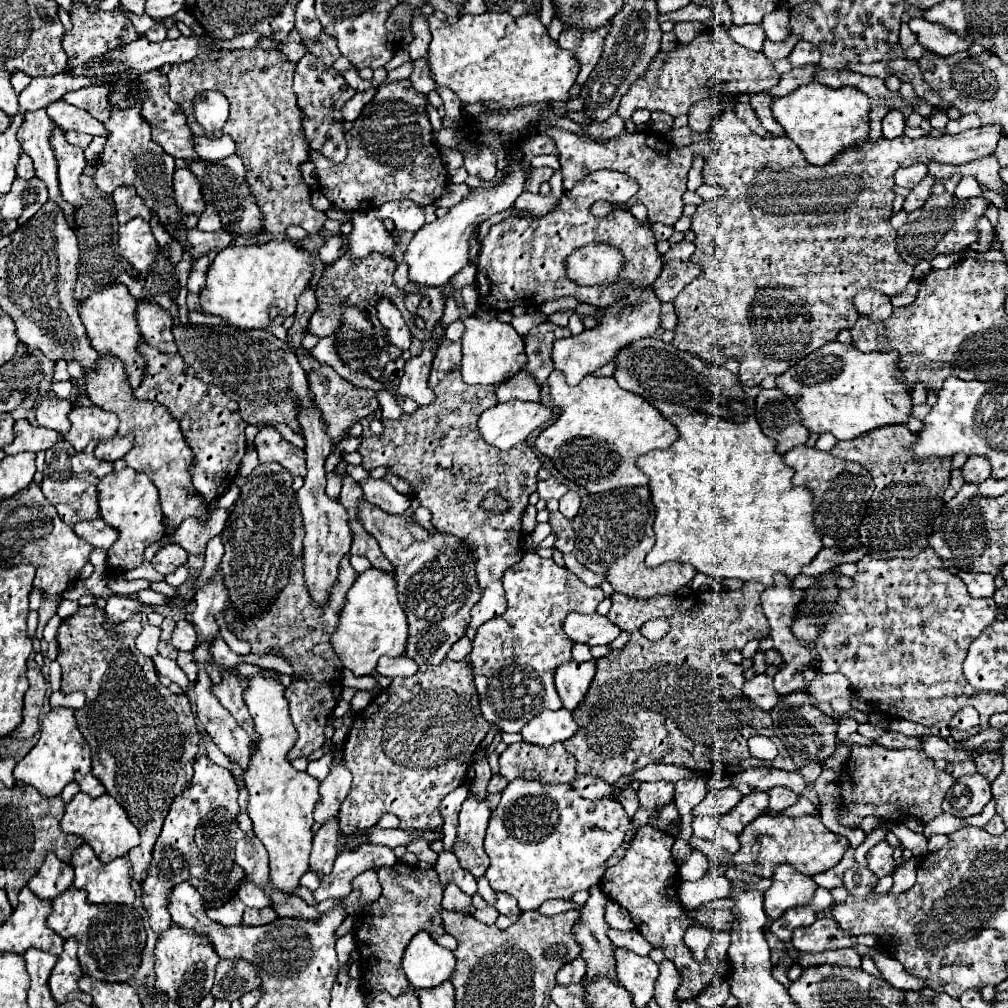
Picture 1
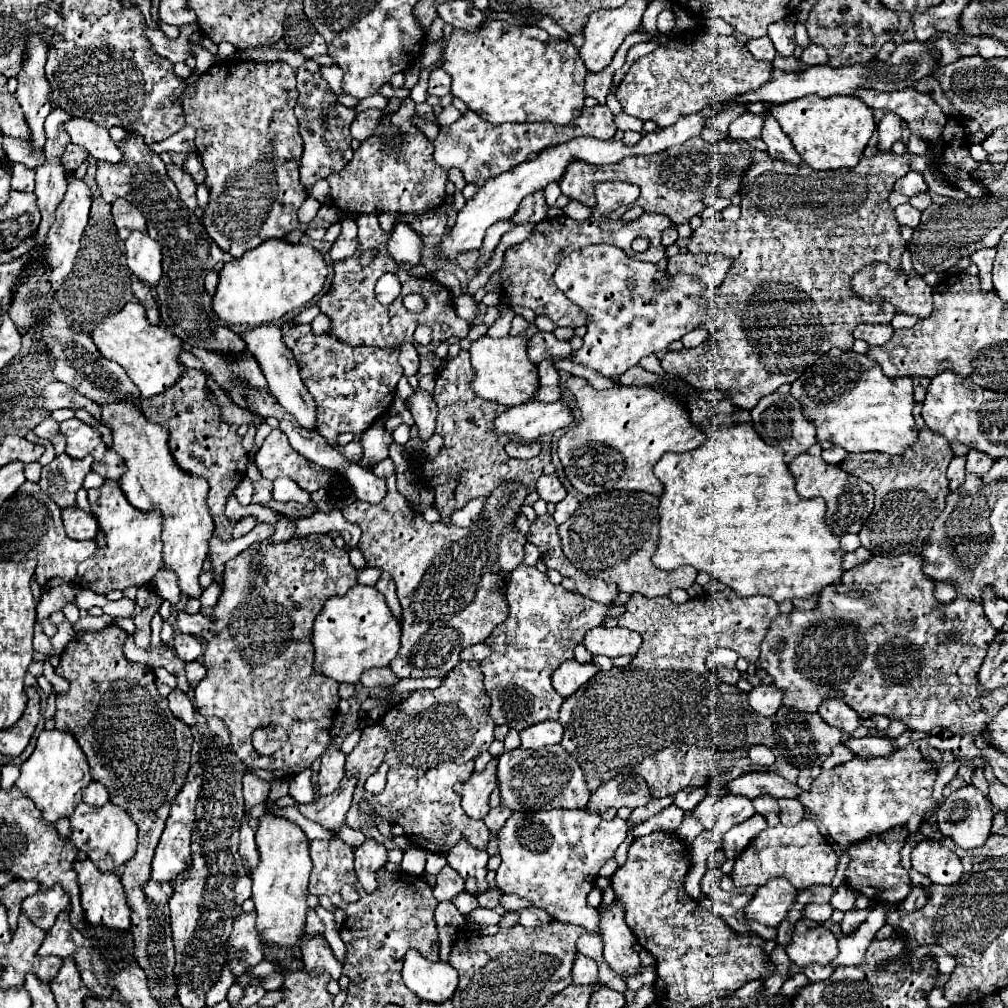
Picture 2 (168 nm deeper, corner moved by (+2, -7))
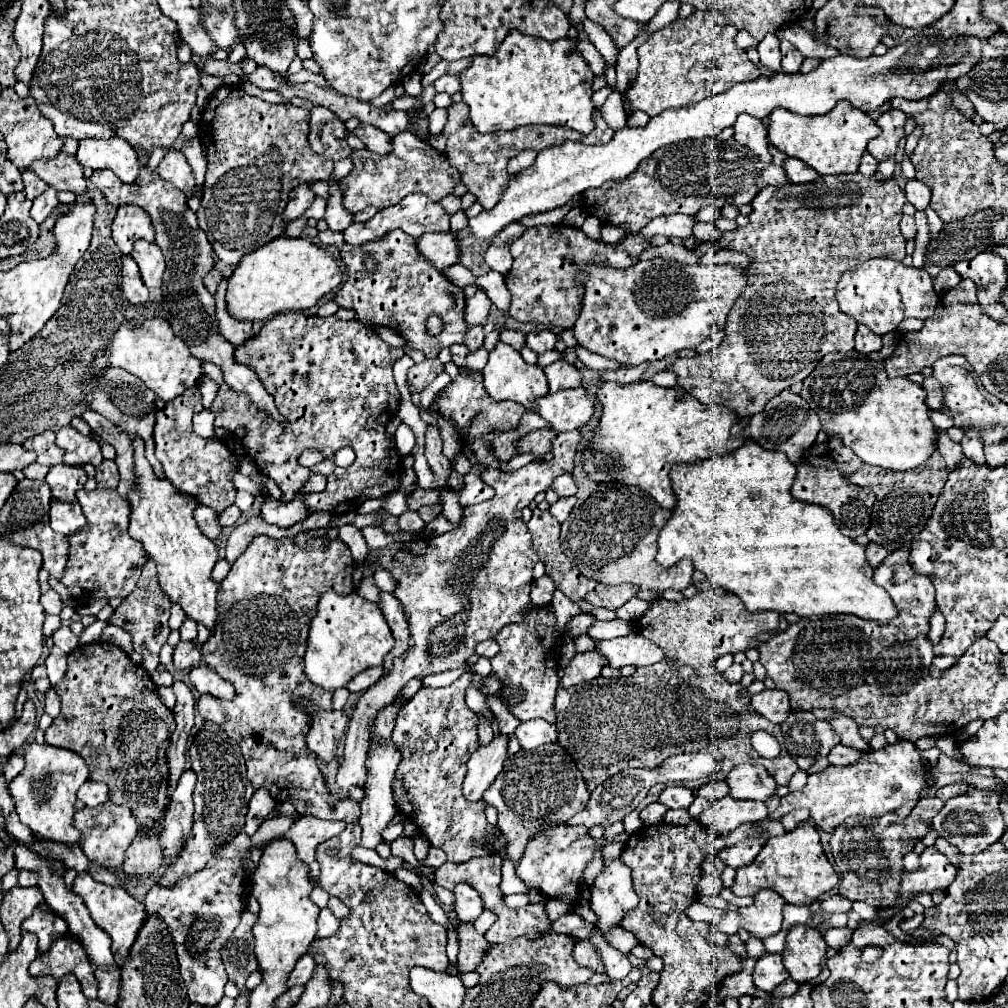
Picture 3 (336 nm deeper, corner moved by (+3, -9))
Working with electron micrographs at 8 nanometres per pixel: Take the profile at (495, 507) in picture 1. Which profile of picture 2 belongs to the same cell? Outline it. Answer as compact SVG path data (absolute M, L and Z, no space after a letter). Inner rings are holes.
M481 497L469 501L465 507L457 509L457 511L451 515L451 517L453 517L453 523L455 523L457 527L469 527L471 523L475 523L475 521L481 519L483 507L485 507L485 499L481 499Z

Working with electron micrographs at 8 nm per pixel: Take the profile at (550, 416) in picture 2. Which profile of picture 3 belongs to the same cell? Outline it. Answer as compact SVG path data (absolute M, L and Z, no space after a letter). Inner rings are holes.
M584 387L562 389L538 399L538 415L552 423L554 431L572 431L590 421L594 401L588 399Z

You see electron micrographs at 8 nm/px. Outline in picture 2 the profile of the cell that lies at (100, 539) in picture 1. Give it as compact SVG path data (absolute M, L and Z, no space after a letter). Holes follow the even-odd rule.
M69 507L69 509L61 511L61 515L63 515L65 533L67 533L69 539L79 539L79 541L95 539L97 521L89 513L85 513L85 511L77 509L77 507Z

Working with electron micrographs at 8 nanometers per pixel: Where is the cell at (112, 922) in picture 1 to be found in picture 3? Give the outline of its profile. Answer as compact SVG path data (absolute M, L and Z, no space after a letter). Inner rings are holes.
M68 937L54 941L50 951L44 955L38 955L36 961L32 961L32 965L30 965L32 977L50 975L56 981L60 981L60 977L64 977L68 973L76 975L76 979L82 985L82 993L88 999L96 999L98 981L94 977L94 971L90 969L86 953L78 941L68 939Z

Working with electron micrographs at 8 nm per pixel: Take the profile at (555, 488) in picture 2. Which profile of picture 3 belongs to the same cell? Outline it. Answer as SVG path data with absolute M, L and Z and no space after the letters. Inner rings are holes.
M564 473L562 477L556 477L556 481L554 481L552 487L556 489L556 493L560 497L570 497L570 495L576 495L576 491L578 491L576 481L574 481L574 477L570 473Z

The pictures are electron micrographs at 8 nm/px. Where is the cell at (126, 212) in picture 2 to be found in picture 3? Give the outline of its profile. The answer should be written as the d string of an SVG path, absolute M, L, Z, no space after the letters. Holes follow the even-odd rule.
M134 205L118 207L116 219L112 223L112 237L124 255L130 253L130 249L134 247L134 241L138 239L154 241L154 227L150 223L148 213Z

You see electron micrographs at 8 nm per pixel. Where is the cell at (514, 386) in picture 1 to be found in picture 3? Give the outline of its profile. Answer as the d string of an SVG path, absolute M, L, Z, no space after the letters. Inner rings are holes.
M564 357L554 361L552 365L548 365L544 369L546 377L548 377L548 385L550 385L550 393L556 393L560 389L570 389L570 387L578 387L582 383L582 375L578 371L576 365L568 363Z

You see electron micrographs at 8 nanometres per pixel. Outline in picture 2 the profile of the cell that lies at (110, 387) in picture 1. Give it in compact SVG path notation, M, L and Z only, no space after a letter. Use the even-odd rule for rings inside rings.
M119 399L115 403L99 403L101 423L111 429L111 449L119 453L127 465L127 473L119 479L123 493L129 503L141 511L159 509L163 515L163 565L177 573L179 587L189 597L199 597L203 589L199 587L199 573L207 557L207 539L215 523L207 511L205 497L209 485L197 475L187 475L171 455L167 447L169 431L159 427L159 423L147 421L141 411L131 403L131 399Z

